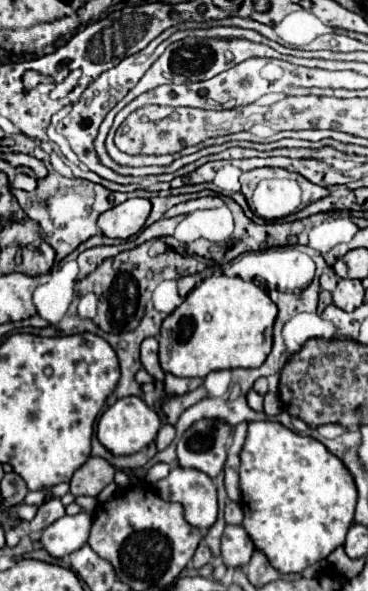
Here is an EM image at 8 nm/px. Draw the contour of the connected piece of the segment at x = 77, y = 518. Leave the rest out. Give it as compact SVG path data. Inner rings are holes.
M79 511L77 515L63 515L57 523L49 525L41 535L41 545L53 557L67 557L81 549L89 539L93 513Z

